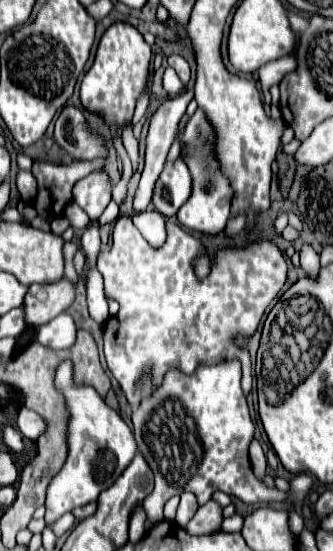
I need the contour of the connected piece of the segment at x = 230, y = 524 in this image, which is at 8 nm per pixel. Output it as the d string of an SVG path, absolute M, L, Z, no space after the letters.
M231 515L231 517L223 519L223 523L221 523L221 531L227 531L227 533L241 531L241 527L243 527L243 517L241 515Z

